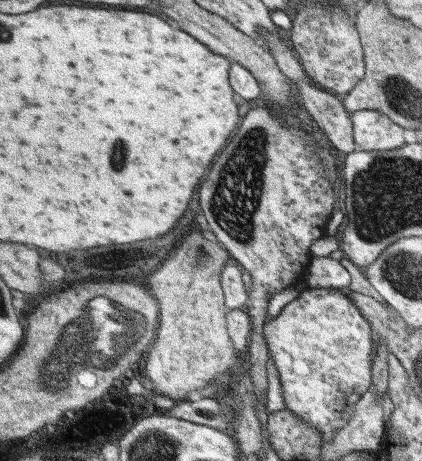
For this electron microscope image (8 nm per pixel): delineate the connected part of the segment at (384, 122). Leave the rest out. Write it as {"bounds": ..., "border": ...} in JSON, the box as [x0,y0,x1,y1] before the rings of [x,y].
{"bounds":[349,110,404,152],"border":[[[360,110],[349,114],[353,141],[367,152],[388,151],[404,145],[403,127],[378,110]]]}

